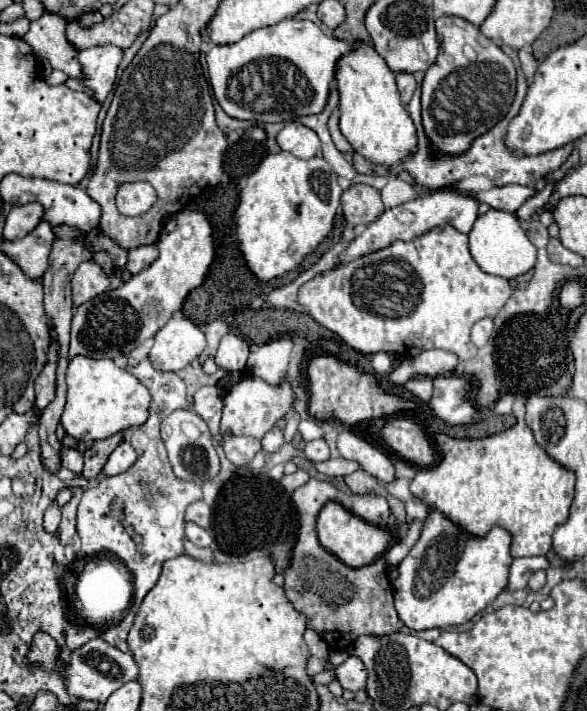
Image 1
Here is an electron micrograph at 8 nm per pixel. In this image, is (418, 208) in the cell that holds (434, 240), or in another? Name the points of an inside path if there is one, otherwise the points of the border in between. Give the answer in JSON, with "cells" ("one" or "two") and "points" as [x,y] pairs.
{"cells":"two","points":[[355,259],[389,247],[395,241],[414,241],[417,237],[421,237],[421,235],[429,231],[441,230],[448,226],[467,234]]}

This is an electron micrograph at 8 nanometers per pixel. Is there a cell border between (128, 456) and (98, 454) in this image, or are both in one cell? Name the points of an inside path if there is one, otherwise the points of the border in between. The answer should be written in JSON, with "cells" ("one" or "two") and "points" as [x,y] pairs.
{"cells":"two","points":[[102,474],[103,467],[105,466],[105,463],[107,462],[109,455],[126,438]]}

